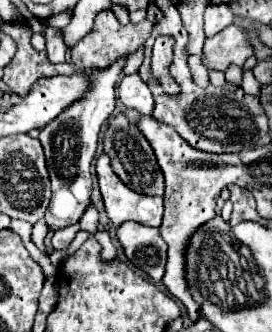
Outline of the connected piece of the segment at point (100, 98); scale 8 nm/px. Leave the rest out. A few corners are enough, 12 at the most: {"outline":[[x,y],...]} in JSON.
{"outline":[[125,58],[45,128],[49,232],[91,204],[91,160]]}

